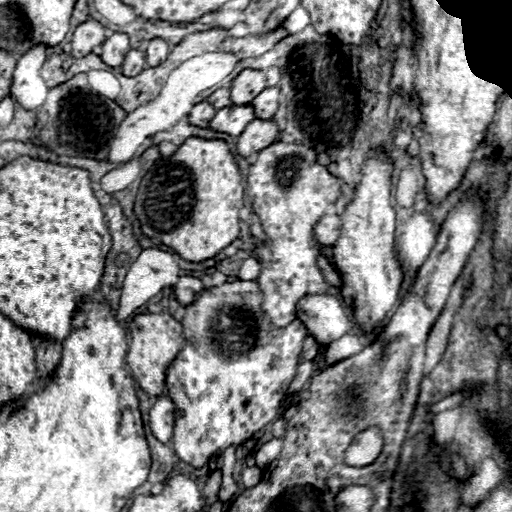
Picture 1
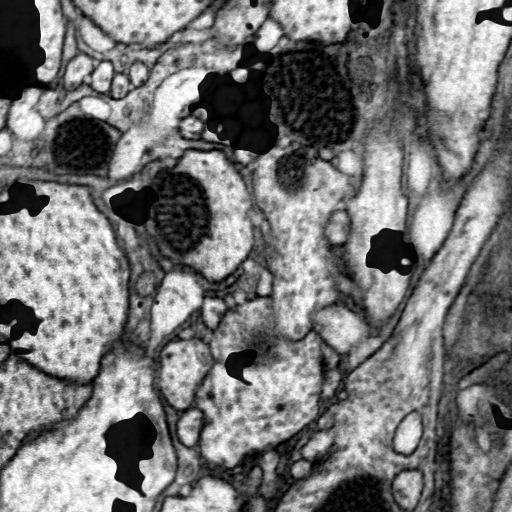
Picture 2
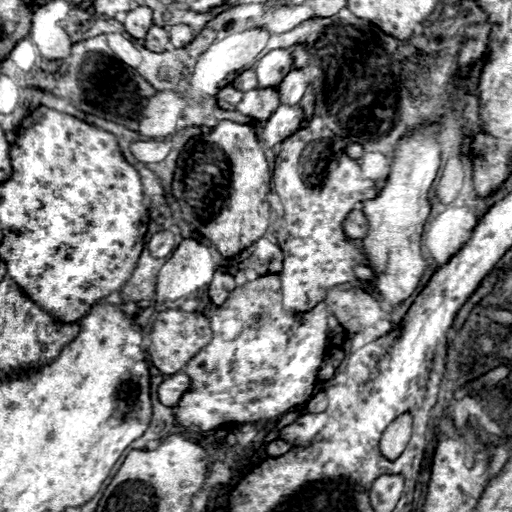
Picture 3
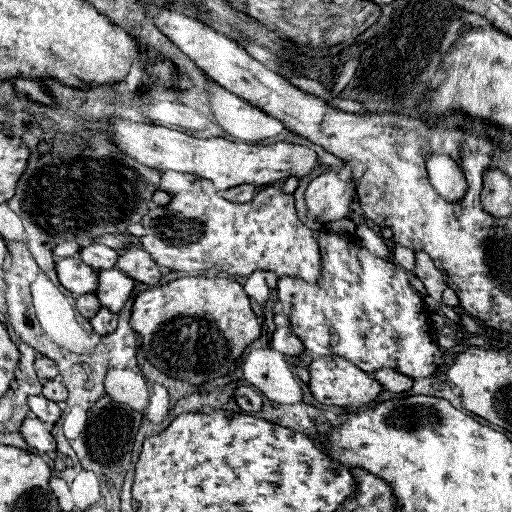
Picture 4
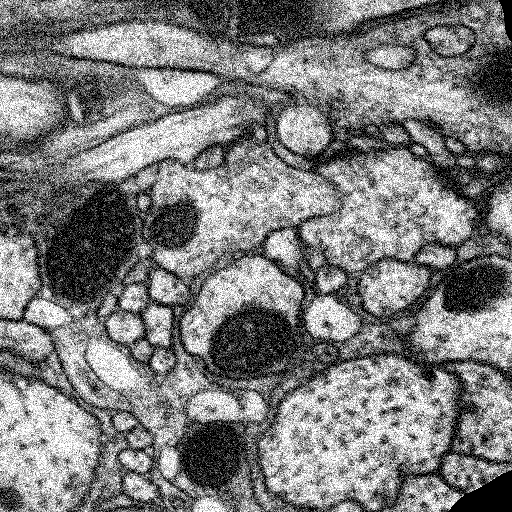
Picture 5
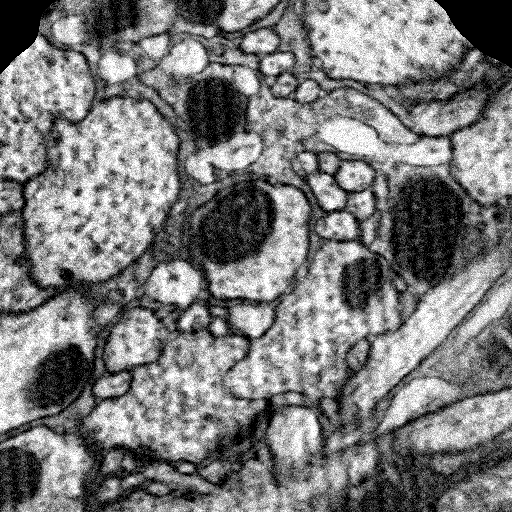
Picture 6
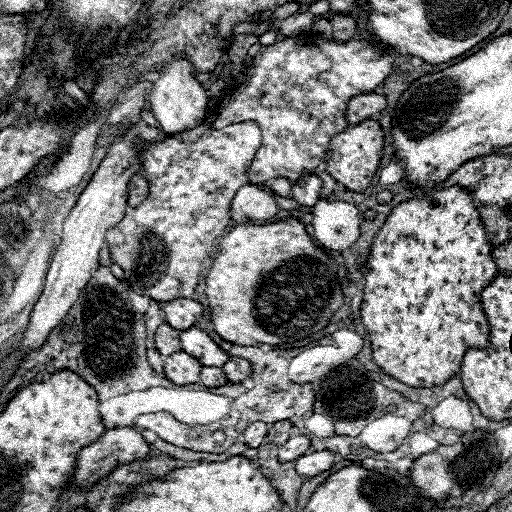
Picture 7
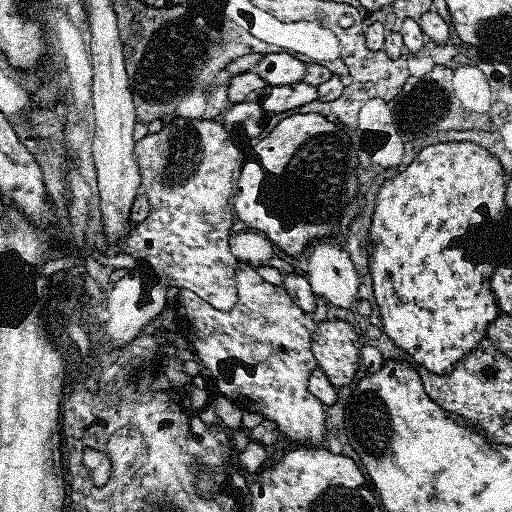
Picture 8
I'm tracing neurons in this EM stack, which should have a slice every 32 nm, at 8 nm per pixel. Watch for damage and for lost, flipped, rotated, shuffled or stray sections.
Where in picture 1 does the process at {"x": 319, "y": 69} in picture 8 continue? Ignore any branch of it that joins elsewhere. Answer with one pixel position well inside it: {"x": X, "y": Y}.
{"x": 220, "y": 100}

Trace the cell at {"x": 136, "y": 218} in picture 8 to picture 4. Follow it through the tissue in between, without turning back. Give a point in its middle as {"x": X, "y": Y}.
{"x": 243, "y": 193}

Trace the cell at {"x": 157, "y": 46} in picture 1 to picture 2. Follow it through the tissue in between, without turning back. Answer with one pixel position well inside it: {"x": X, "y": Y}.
{"x": 139, "y": 72}

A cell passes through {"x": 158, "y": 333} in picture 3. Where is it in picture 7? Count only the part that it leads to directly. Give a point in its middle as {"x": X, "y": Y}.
{"x": 351, "y": 159}

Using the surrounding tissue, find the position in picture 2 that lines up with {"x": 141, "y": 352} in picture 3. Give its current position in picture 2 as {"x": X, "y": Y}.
{"x": 154, "y": 392}

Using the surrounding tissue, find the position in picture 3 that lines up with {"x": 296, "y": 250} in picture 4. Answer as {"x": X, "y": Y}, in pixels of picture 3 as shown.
{"x": 303, "y": 289}

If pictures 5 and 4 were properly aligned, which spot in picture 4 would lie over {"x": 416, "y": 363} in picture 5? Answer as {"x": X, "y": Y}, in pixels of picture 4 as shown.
{"x": 332, "y": 456}

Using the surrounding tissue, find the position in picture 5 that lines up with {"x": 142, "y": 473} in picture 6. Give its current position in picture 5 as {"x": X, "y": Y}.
{"x": 458, "y": 164}

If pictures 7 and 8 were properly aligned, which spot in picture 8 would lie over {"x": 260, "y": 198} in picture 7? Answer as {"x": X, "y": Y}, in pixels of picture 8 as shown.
{"x": 252, "y": 253}

